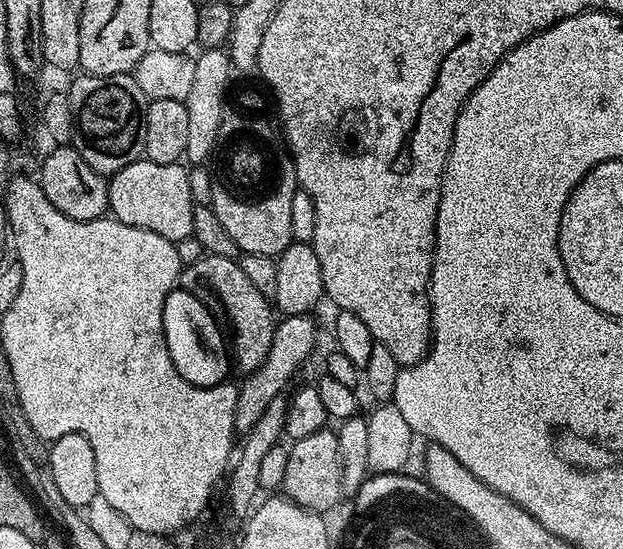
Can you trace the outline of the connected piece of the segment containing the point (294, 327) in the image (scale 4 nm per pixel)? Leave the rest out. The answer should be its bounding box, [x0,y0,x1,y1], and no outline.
[235,315,317,434]

